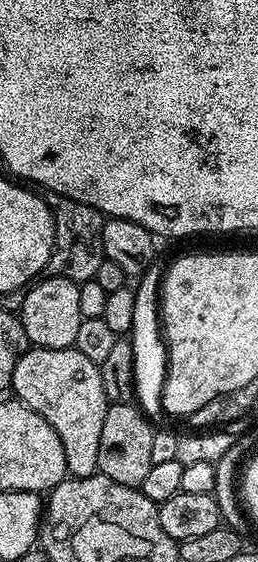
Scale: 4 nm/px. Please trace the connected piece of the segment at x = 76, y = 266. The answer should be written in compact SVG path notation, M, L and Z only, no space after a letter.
M50 194L47 202L53 211L56 248L44 268L44 274L50 279L69 279L78 285L96 280L99 265L103 265L105 260L103 225L106 216L91 205L69 199L66 195Z

